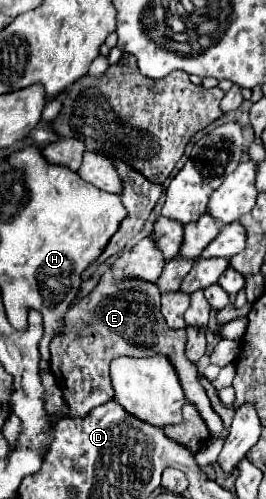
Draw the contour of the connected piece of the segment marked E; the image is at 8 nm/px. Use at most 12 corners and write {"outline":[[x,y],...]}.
{"outline":[[114,280],[76,302],[50,342],[72,418],[112,400],[118,356],[162,354],[212,438],[220,416],[186,360],[186,330],[144,280]]}

